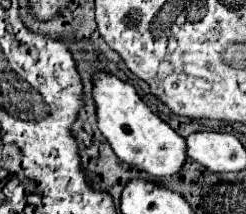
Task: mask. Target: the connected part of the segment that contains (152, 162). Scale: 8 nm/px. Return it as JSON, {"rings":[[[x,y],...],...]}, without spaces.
{"rings":[[[95,72],[93,100],[97,106],[97,126],[121,162],[127,162],[155,178],[181,172],[187,158],[185,138],[181,138],[169,124],[155,116],[131,84],[109,72]]]}

